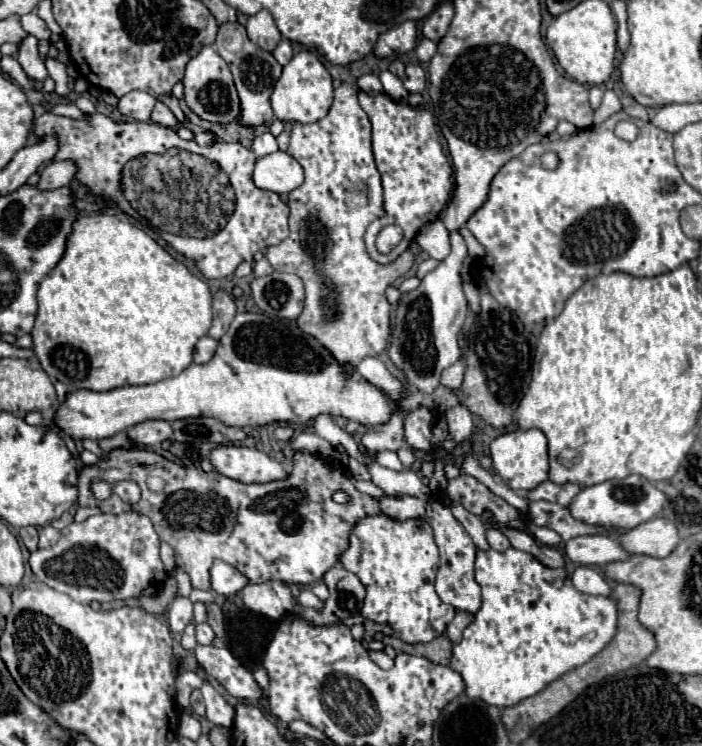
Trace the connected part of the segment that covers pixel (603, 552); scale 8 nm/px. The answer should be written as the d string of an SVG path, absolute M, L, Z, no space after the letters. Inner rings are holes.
M582 535L566 541L566 557L580 565L606 565L626 559L628 553L606 535Z

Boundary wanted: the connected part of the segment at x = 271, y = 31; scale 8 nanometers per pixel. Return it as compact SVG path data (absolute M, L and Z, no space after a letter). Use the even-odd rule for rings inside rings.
M260 11L252 17L248 17L246 31L248 31L248 37L252 39L252 43L262 47L264 51L274 51L274 47L282 39L282 35L268 11Z

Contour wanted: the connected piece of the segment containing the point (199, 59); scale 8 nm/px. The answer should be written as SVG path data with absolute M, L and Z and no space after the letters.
M212 45L202 47L202 51L190 59L182 83L184 83L184 101L200 119L218 123L218 125L240 121L242 107L240 107L240 99L238 99L238 93L232 81L232 73L226 61L216 53Z

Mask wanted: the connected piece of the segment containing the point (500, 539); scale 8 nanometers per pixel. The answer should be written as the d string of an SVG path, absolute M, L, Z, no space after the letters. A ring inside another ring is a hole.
M488 527L488 529L486 529L486 539L488 539L488 545L490 545L492 549L496 549L496 551L506 551L506 549L510 547L508 537L506 537L502 531L494 529L494 527Z

